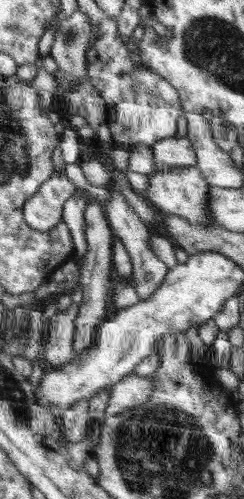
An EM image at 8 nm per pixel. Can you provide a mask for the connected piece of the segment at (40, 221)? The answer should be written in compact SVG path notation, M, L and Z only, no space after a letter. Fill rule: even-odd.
M55 169L23 208L23 219L34 230L46 232L63 220L63 204L78 188L64 170Z

